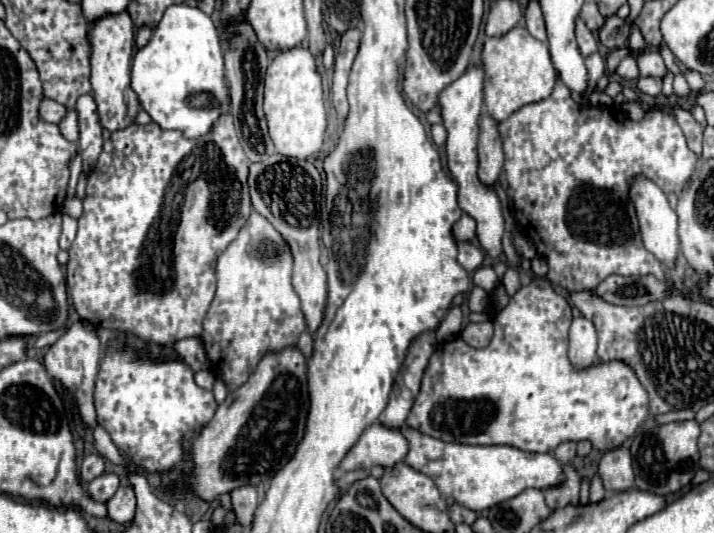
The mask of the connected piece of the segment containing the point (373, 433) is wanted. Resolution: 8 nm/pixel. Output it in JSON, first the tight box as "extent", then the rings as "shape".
{"extent":[340,423,408,471],"shape":[[[372,423],[364,429],[360,439],[354,447],[346,453],[340,463],[342,471],[354,469],[370,469],[374,465],[392,467],[394,463],[402,461],[408,451],[408,441],[400,431],[392,431],[382,423]]]}

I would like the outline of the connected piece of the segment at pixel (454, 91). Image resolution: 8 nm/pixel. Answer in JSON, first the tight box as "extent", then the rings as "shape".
{"extent":[440,67,504,257],"shape":[[[480,67],[468,69],[456,83],[448,85],[440,95],[440,109],[444,127],[448,131],[446,141],[446,157],[448,157],[448,169],[452,177],[458,183],[458,205],[464,213],[468,213],[478,229],[478,242],[480,248],[490,255],[498,257],[502,253],[502,235],[504,235],[504,217],[502,217],[502,203],[494,191],[494,187],[484,185],[478,175],[478,155],[476,155],[476,141],[478,141],[478,117],[482,111],[482,81],[484,73]]]}

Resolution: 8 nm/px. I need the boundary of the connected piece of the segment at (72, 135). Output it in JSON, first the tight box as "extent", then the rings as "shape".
{"extent":[58,109,78,141],"shape":[[[68,109],[66,117],[58,123],[60,127],[60,133],[64,135],[64,139],[68,141],[78,141],[78,117],[76,117],[76,111],[74,109]]]}

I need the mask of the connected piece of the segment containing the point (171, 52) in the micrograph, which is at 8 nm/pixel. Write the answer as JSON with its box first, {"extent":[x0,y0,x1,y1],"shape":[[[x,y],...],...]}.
{"extent":[132,5,230,139],"shape":[[[170,5],[162,21],[156,25],[152,39],[146,47],[138,49],[132,61],[132,89],[138,95],[140,107],[162,129],[176,129],[186,139],[196,139],[212,131],[214,123],[230,111],[230,91],[224,77],[224,55],[218,29],[212,17],[188,5]]]}

